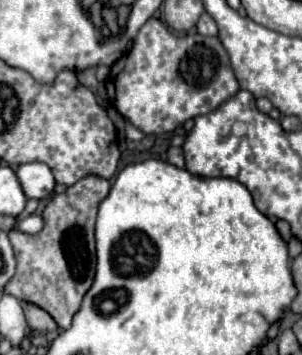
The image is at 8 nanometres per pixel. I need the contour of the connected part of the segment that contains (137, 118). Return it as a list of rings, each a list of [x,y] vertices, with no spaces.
[[[151,18],[137,34],[133,48],[111,68],[107,78],[107,94],[117,112],[127,118],[135,128],[139,128],[145,134],[163,136],[175,132],[177,126],[181,126],[185,120],[191,120],[201,114],[215,112],[223,102],[233,98],[239,92],[239,82],[233,74],[229,54],[223,48],[221,40],[217,36],[201,36],[197,32],[189,32],[183,36],[177,36],[173,30],[165,26],[165,22]]]

